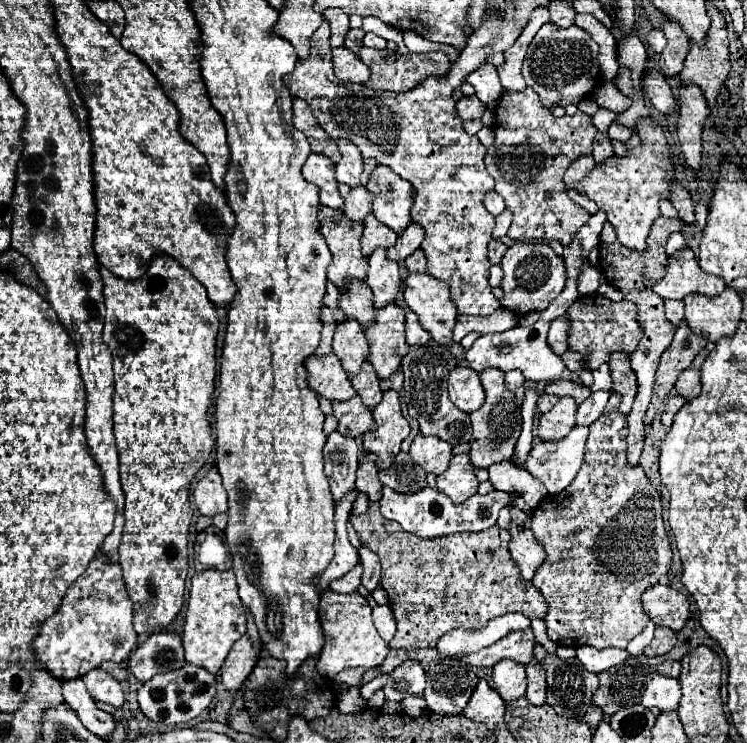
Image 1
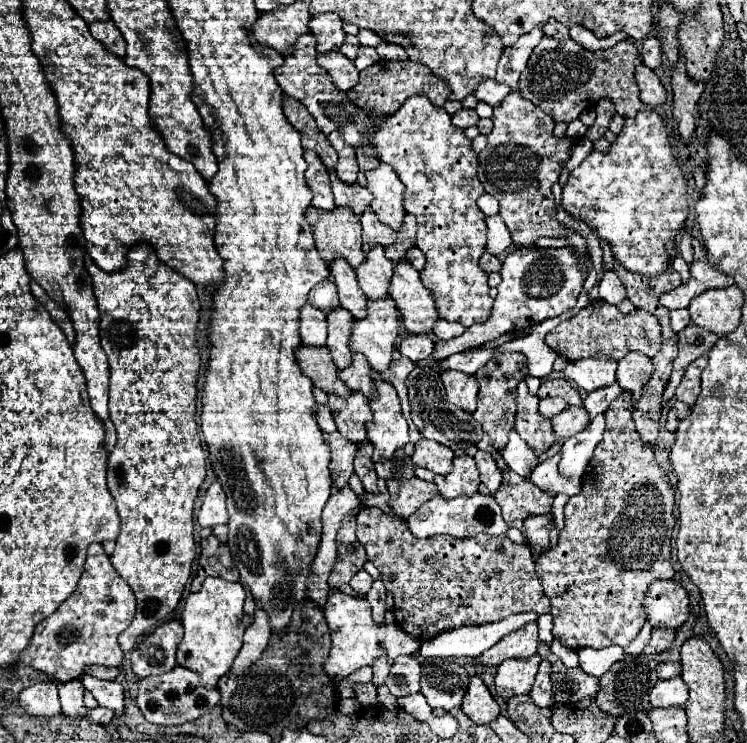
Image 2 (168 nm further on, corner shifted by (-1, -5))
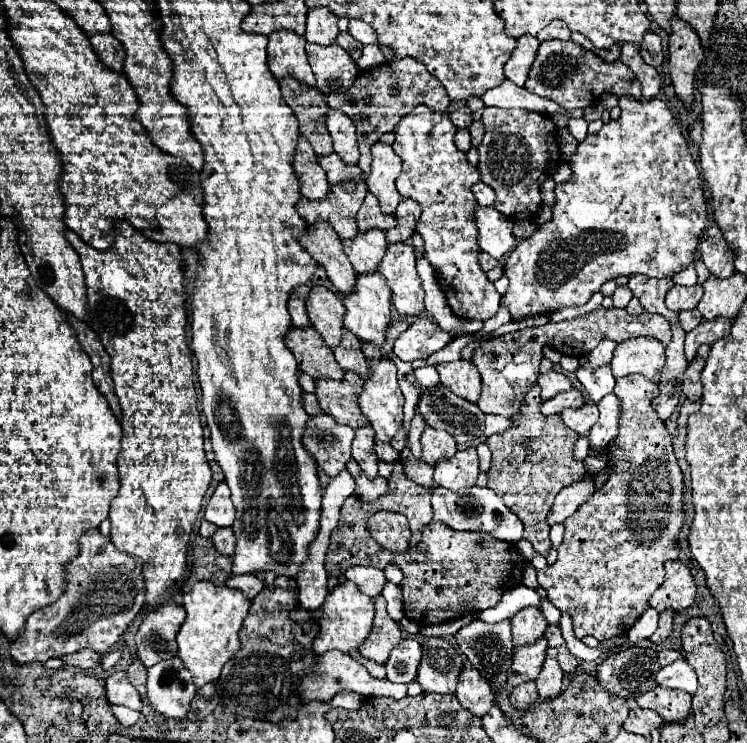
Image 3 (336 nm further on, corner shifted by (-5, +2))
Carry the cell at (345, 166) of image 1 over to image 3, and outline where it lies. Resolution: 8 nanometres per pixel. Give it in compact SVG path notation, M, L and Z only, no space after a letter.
M330 109L326 117L326 125L334 141L334 151L340 155L340 159L346 165L356 165L360 153L358 153L358 143L356 143L356 129L350 117L346 117L344 113L336 109Z

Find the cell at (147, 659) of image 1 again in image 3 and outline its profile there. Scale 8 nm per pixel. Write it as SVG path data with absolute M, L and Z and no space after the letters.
M162 605L146 615L138 633L138 659L152 667L176 655L176 633L184 623L186 611L180 605Z

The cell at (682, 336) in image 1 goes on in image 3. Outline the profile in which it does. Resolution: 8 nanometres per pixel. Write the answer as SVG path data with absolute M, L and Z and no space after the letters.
M726 317L702 321L698 327L686 333L686 359L692 361L700 345L712 345L726 335Z

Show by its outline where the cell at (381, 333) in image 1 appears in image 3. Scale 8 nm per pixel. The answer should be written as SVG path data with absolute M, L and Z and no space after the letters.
M368 273L368 275L358 275L356 279L356 289L354 293L346 295L344 299L346 305L346 317L344 317L344 327L352 331L362 343L372 343L372 345L384 345L386 341L386 327L392 321L390 309L390 287L386 285L386 279L380 273Z

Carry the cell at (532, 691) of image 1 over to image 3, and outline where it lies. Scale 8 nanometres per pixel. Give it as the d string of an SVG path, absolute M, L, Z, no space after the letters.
M548 649L542 671L536 677L536 687L538 687L542 701L552 701L554 697L560 695L562 677L564 677L564 673L562 673L558 661L556 661L556 649Z

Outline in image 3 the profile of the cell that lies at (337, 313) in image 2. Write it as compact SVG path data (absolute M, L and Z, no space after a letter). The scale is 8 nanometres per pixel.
M312 287L308 299L308 317L312 327L322 335L326 345L338 347L342 343L342 317L346 315L346 307L342 299L328 291L326 287Z

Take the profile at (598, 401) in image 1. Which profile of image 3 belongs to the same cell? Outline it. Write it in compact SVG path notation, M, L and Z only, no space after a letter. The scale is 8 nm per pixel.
M610 365L600 367L600 369L590 369L590 367L578 367L576 371L578 381L582 383L582 387L586 389L586 393L590 395L590 399L594 403L598 403L602 397L606 397L608 393L612 393L614 389L614 375L610 371Z

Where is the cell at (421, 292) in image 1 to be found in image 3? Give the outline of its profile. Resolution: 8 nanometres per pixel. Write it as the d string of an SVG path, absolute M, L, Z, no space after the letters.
M388 245L378 271L386 277L388 287L392 289L392 303L402 317L420 317L426 313L424 289L416 273L416 257L412 245Z

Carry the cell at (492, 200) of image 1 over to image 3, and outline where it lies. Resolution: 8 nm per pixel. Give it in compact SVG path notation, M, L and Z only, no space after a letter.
M482 181L476 183L476 185L472 187L472 193L474 193L478 205L482 205L482 207L494 205L494 189L490 189L486 183L482 183Z

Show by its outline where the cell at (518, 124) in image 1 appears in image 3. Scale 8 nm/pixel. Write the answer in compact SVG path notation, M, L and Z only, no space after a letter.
M486 107L482 113L482 123L486 127L486 133L482 143L478 145L478 171L482 175L482 181L496 191L494 207L514 221L532 219L542 207L540 185L560 163L554 121L548 115L528 109Z

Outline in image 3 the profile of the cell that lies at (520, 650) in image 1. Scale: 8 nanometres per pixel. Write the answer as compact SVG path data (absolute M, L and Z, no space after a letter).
M526 607L512 617L512 643L514 647L532 645L544 635L548 623L538 607Z

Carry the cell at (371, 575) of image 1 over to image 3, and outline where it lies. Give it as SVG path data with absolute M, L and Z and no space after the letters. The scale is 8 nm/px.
M378 595L374 601L376 601L374 625L372 625L368 639L360 647L360 653L366 659L372 659L372 661L384 665L388 661L394 645L398 645L398 641L402 639L402 629L398 623L394 623L390 619L390 615L386 611L386 599L382 595Z

